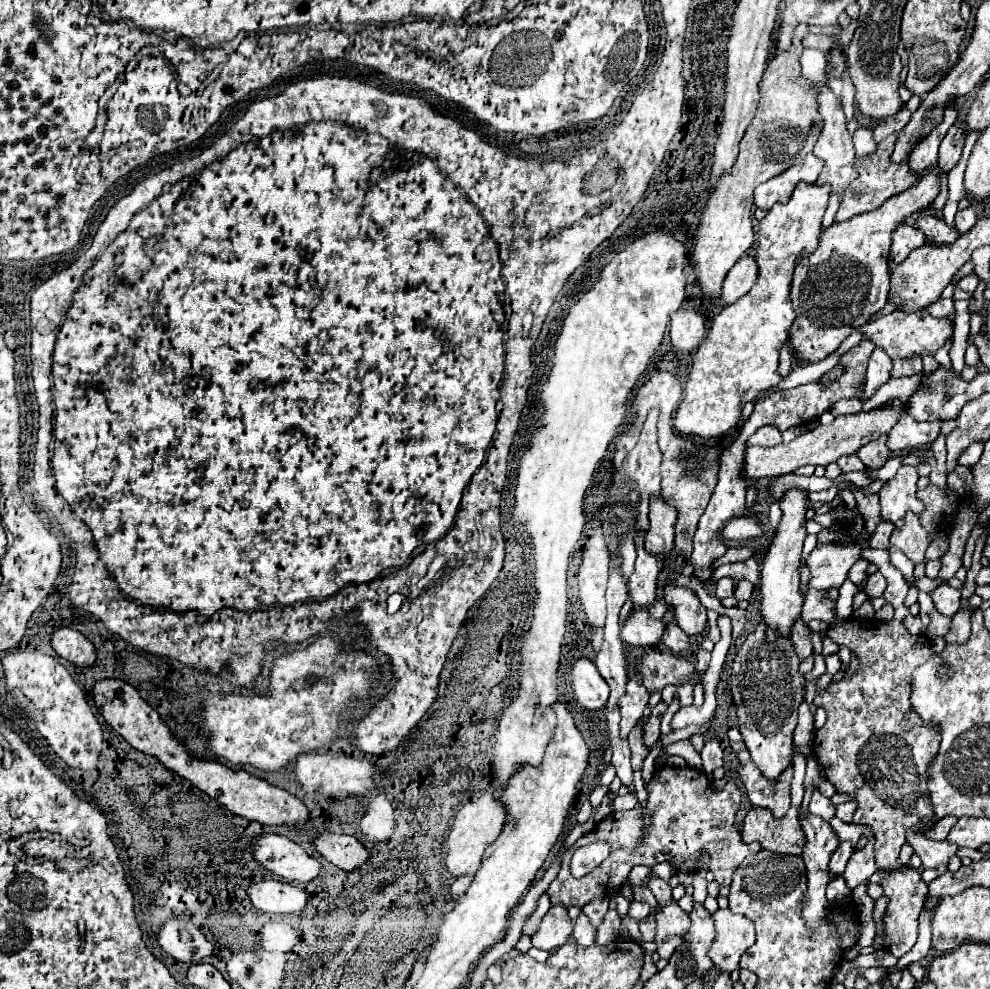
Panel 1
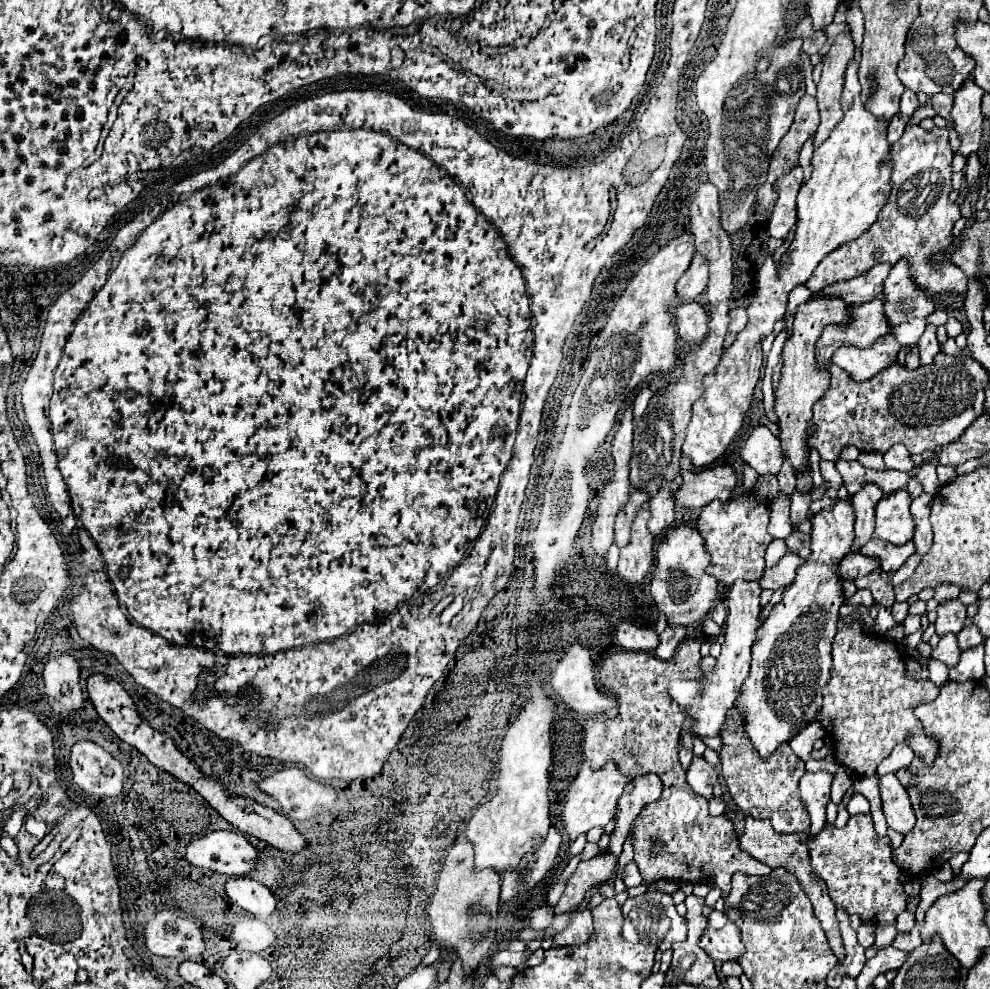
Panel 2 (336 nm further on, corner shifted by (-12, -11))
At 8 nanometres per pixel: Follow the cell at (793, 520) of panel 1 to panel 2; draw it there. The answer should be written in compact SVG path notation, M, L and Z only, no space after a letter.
M836 296L810 298L808 302L800 304L794 314L792 334L788 336L782 350L780 382L774 392L774 414L778 416L778 432L780 432L778 438L782 446L782 456L796 470L796 490L802 494L810 494L814 490L810 462L808 462L808 456L810 456L808 440L812 436L808 428L812 428L812 406L820 396L824 396L824 392L830 386L830 372L826 370L826 366L818 366L814 344L826 326L848 324L848 320L852 318L850 308L852 306L848 306L844 300Z

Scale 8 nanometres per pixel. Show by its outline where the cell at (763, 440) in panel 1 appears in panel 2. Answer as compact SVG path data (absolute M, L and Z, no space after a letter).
M766 426L754 428L746 444L742 446L740 456L758 474L778 474L782 460L784 460L778 438Z

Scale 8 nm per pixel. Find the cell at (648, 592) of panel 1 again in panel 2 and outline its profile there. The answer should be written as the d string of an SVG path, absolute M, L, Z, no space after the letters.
M648 506L640 508L634 524L630 544L620 550L618 572L630 584L642 584L650 568L654 566L654 536L648 532L646 524L650 520Z

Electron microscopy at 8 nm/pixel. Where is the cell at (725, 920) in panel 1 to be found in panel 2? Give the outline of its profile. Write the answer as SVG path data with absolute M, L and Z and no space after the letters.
M728 920L726 926L720 930L708 928L698 944L712 956L716 964L738 960L744 954L744 944L740 942L740 928L732 920Z

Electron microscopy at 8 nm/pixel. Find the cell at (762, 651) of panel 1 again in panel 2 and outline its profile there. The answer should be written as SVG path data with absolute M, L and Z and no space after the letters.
M836 500L832 510L822 510L812 518L812 554L806 562L796 570L796 580L792 586L784 590L782 602L778 602L766 622L758 628L758 640L752 646L752 664L750 674L744 680L744 688L740 700L736 702L742 718L744 730L752 744L756 746L762 758L770 758L774 750L790 742L808 722L808 718L816 718L822 708L822 688L828 684L832 674L832 656L830 646L838 632L836 624L840 618L840 606L844 604L842 594L842 578L836 574L840 560L850 552L854 542L854 508L850 500Z

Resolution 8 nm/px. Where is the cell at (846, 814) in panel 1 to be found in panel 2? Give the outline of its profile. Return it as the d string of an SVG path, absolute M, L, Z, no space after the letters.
M850 816L844 828L826 824L824 832L820 832L816 840L810 840L808 848L812 868L826 882L836 906L842 906L850 914L858 914L866 924L894 924L896 916L906 910L906 894L898 880L900 868L890 856L890 838L876 836L870 816Z

